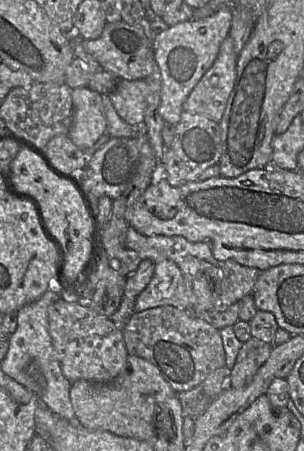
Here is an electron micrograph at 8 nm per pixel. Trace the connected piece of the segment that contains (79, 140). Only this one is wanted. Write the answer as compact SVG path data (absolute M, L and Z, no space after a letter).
M87 87L71 91L73 116L68 137L80 149L91 148L107 132L102 94Z

